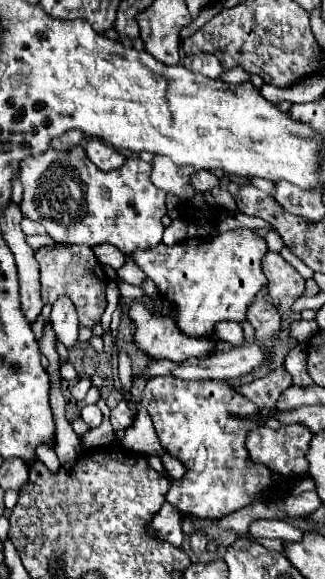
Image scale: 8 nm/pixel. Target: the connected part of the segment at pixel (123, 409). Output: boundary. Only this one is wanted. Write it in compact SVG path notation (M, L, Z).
M119 402L113 410L111 410L111 426L113 430L125 430L133 424L133 412L127 408L125 402Z

